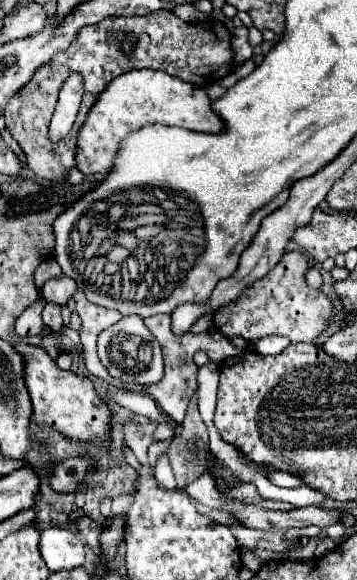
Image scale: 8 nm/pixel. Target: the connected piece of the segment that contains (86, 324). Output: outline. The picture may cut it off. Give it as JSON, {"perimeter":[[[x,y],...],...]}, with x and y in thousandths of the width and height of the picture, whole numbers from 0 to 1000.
{"perimeter":[[[210,503],[210,517],[216,517],[216,541],[232,552],[232,562],[221,569],[221,583],[227,583],[227,593],[232,593],[238,631],[261,648],[305,659],[311,648],[305,648],[300,634],[289,634],[289,628],[272,614],[272,583],[277,583],[277,572],[317,562],[333,552],[333,538],[255,524],[232,510],[232,503]]]}

